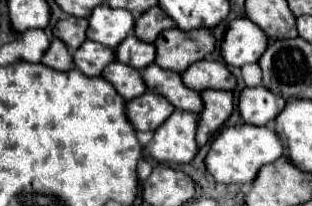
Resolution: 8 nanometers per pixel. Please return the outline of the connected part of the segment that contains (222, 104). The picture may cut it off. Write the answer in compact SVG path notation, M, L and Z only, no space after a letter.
M203 91L203 111L197 123L197 147L203 147L233 111L233 91Z

